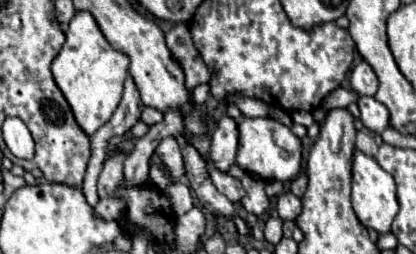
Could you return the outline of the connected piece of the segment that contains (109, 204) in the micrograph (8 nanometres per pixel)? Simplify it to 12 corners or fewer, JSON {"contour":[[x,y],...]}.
{"contour":[[120,195],[100,199],[94,213],[106,221],[120,219],[126,201]]}

